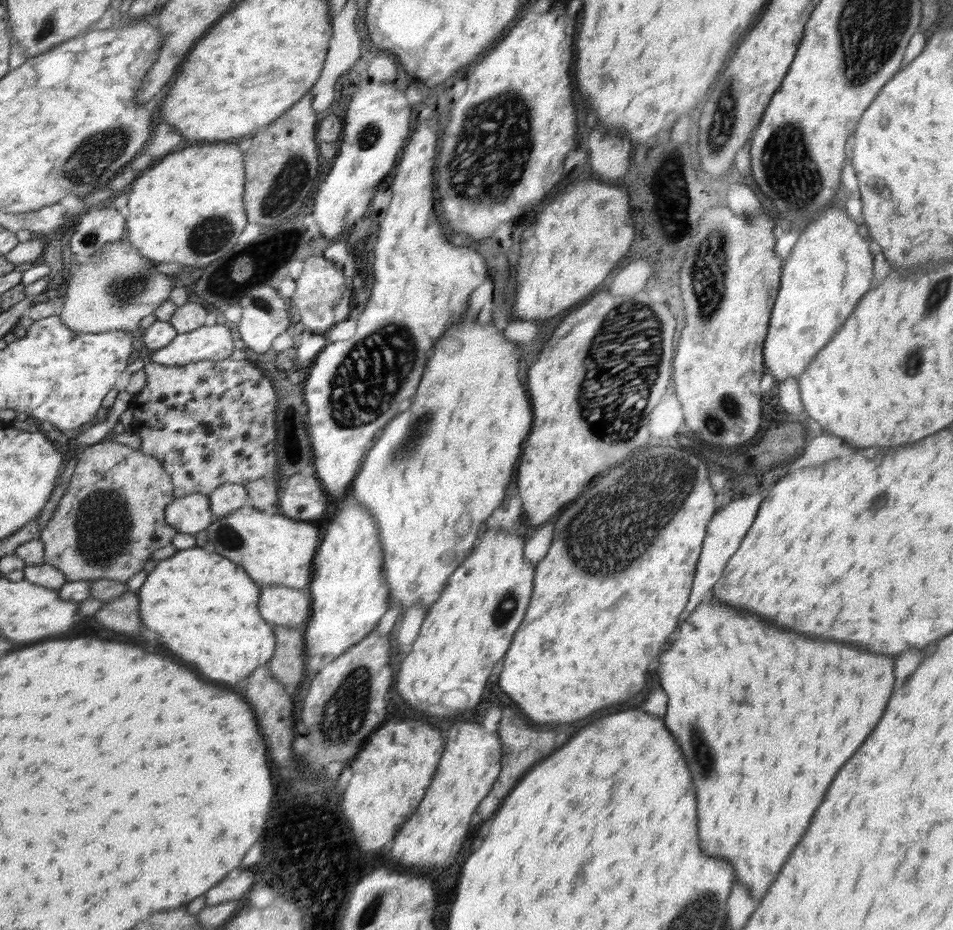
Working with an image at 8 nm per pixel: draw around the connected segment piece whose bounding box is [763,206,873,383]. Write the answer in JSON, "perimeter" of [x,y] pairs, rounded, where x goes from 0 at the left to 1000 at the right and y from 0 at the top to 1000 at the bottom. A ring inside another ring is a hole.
{"perimeter":[[[867,223],[856,237],[848,240],[848,245],[838,254],[829,275],[821,287],[818,310],[809,333],[807,352],[801,370],[801,388],[804,399],[817,412],[820,409],[838,404],[848,396],[855,383],[871,368],[879,354],[895,338],[900,324],[913,312],[915,305],[915,272],[911,269],[912,259],[906,251],[906,244],[880,223]]]}

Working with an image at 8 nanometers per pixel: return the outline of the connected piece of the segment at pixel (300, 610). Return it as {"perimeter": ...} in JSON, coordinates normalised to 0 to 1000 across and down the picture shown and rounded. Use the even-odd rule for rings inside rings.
{"perimeter":[[[296,629],[275,632],[274,663],[289,673],[319,677],[326,661],[326,641],[321,634]]]}

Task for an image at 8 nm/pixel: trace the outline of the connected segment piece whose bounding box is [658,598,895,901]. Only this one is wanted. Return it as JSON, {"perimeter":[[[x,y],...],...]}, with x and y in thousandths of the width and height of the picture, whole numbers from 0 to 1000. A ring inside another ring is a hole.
{"perimeter":[[[746,643],[722,659],[718,672],[711,674],[711,677],[711,686],[708,686],[704,696],[693,708],[693,720],[690,720],[694,740],[702,748],[696,775],[699,783],[707,787],[707,794],[714,800],[720,822],[726,830],[726,839],[728,839],[726,845],[732,858],[735,912],[741,920],[762,923],[770,931],[771,948],[782,951],[792,968],[797,969],[850,888],[852,875],[865,860],[865,854],[871,841],[875,839],[877,830],[888,822],[888,817],[902,804],[902,800],[913,791],[917,781],[923,776],[930,763],[930,757],[936,748],[936,742],[939,742],[938,710],[932,705],[905,701],[896,695],[888,695],[879,690],[852,690],[844,684],[821,680],[818,675],[802,671],[800,665],[795,662],[768,656],[763,649],[757,649],[752,643]],[[751,768],[785,768],[785,770],[751,770]]]}

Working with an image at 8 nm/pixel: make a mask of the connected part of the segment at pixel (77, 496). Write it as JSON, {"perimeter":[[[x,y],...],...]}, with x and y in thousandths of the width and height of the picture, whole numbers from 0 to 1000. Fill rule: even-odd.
{"perimeter":[[[105,474],[86,482],[82,498],[69,530],[48,567],[39,575],[46,586],[46,603],[64,613],[73,626],[112,622],[130,626],[149,613],[151,604],[166,589],[176,587],[187,574],[174,565],[173,546],[185,537],[182,517],[170,497],[159,489],[141,485],[133,478],[118,474]]]}

